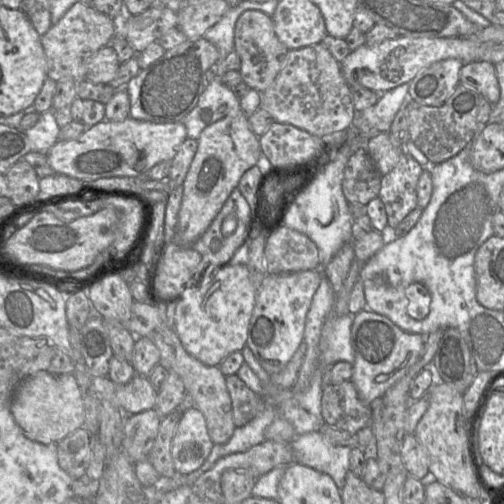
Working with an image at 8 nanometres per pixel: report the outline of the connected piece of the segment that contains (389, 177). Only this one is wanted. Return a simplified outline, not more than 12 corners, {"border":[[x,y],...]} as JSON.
{"border":[[402,152],[381,177],[378,197],[389,227],[416,207],[424,167]]}

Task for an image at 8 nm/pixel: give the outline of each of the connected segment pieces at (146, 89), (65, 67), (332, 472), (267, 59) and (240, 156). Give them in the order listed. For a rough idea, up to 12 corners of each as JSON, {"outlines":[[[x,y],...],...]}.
{"outlines":[[[203,37],[166,50],[125,86],[130,117],[182,121],[218,58]],[[77,1],[41,36],[47,76],[86,79],[116,33]],[[319,431],[296,435],[295,461],[328,474],[341,491],[351,447]],[[246,10],[236,21],[234,51],[242,81],[267,90],[288,48],[272,17]],[[242,110],[207,126],[174,242],[191,247],[261,156]]]}

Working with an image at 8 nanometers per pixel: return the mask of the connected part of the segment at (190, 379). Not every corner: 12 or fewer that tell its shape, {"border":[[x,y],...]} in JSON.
{"border":[[134,301],[127,329],[180,376],[212,442],[236,426],[226,376],[185,350],[164,306]]}

